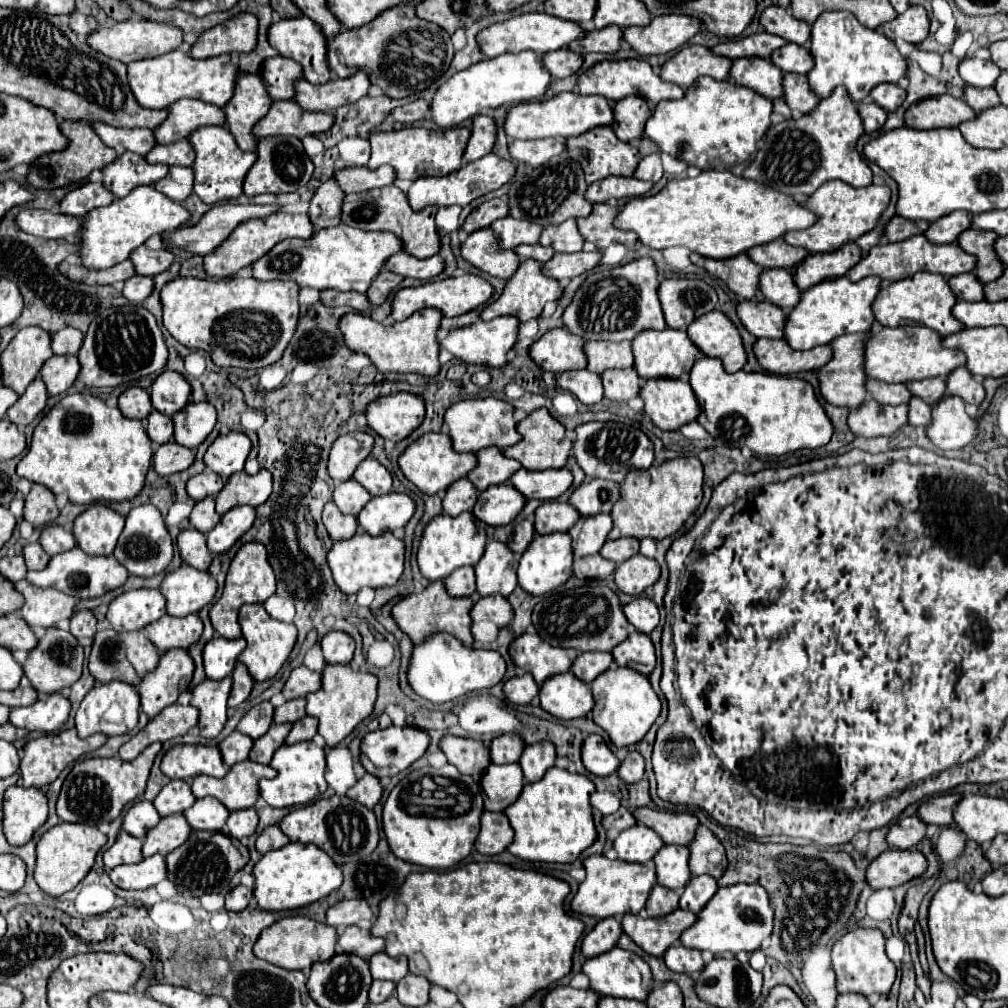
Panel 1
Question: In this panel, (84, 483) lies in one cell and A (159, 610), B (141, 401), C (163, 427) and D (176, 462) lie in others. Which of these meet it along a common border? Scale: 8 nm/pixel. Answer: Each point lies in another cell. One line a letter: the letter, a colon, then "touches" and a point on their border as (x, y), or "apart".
A: apart
B: touches (128, 417)
C: touches (148, 435)
D: touches (151, 458)

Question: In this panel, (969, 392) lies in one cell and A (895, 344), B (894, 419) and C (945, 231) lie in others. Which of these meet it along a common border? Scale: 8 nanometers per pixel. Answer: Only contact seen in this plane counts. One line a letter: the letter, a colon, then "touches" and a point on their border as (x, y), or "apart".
A: touches (954, 369)
B: apart
C: apart

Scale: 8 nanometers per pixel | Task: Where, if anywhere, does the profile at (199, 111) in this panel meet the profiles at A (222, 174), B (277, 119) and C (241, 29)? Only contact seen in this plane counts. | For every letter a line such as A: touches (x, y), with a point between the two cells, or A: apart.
A: touches (206, 126)
B: apart
C: apart

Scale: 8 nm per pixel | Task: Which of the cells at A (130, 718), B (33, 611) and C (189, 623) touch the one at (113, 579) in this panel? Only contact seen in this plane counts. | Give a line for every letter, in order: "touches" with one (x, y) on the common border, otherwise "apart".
A: apart
B: touches (49, 587)
C: apart

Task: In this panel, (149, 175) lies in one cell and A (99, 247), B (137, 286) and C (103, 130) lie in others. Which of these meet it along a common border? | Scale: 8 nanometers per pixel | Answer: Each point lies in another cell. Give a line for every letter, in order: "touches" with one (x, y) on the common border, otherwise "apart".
A: touches (134, 190)
B: apart
C: touches (135, 153)

